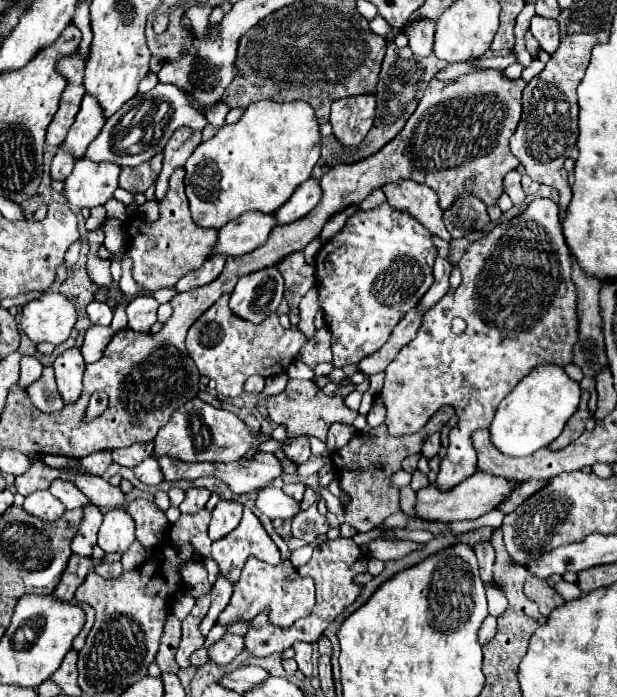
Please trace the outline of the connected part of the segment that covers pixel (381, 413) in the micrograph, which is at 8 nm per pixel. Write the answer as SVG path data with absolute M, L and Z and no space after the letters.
M375 397L375 403L371 407L371 411L367 413L367 425L369 427L377 427L381 425L385 419L385 407L383 407L383 399L381 397Z

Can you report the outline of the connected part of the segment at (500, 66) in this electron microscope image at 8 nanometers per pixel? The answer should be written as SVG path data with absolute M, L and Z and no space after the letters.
M512 53L511 55L505 57L494 56L487 59L476 59L474 60L473 64L481 70L493 68L502 71L515 62L516 62L516 56L514 53Z

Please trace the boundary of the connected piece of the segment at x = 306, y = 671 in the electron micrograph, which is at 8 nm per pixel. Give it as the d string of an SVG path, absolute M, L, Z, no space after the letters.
M297 641L293 645L295 649L295 661L299 665L299 671L303 671L303 675L309 679L311 677L311 643L303 643L303 641Z

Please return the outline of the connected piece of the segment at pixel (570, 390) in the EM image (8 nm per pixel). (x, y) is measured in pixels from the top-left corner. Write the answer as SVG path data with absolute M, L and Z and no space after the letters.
M541 365L533 369L501 403L495 413L495 419L489 427L491 443L507 457L525 457L533 455L537 449L547 447L555 441L567 419L577 411L581 387L571 381L563 367Z

